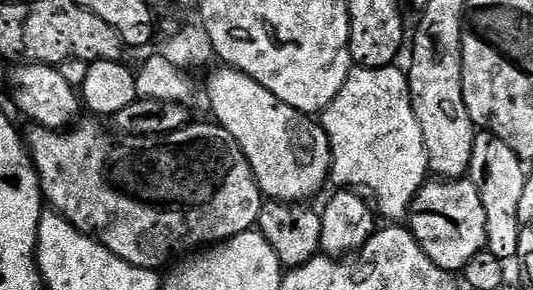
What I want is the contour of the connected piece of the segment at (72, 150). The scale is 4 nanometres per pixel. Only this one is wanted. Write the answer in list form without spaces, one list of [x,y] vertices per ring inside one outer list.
[[[194,121],[169,135],[122,135],[118,139],[120,140],[119,143],[114,143],[113,137],[115,138],[115,136],[109,130],[106,132],[98,124],[101,122],[90,122],[94,123],[79,122],[73,129],[63,129],[60,131],[53,131],[47,127],[34,125],[29,128],[31,130],[30,132],[25,132],[24,142],[29,150],[30,160],[34,163],[34,168],[38,171],[45,202],[53,210],[57,211],[58,214],[64,216],[77,231],[83,231],[91,239],[97,239],[99,243],[106,246],[116,257],[120,257],[137,267],[162,269],[162,266],[165,268],[167,265],[173,264],[179,257],[185,256],[195,249],[202,249],[207,245],[213,245],[215,243],[223,243],[226,239],[231,239],[240,233],[251,230],[257,224],[260,217],[260,209],[264,202],[262,190],[258,188],[258,182],[254,179],[252,169],[240,149],[240,145],[236,145],[234,138],[223,127],[218,126],[217,122],[197,123],[197,121]]]

